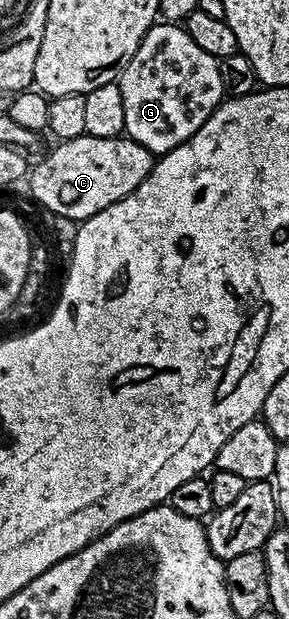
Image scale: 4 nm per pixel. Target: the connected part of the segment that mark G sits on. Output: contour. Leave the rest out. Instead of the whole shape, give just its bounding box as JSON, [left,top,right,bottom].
[119,21,225,157]

